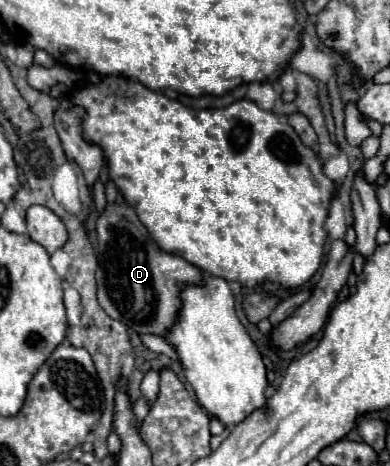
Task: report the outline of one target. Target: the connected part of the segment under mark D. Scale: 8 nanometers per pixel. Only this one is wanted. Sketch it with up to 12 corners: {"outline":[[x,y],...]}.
{"outline":[[108,204],[98,302],[136,334],[166,336],[178,284],[202,272]]}

